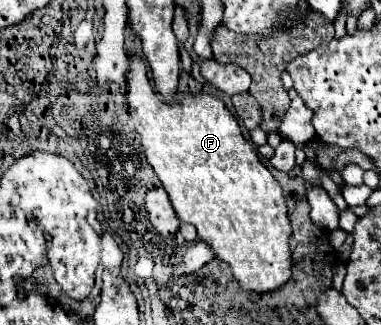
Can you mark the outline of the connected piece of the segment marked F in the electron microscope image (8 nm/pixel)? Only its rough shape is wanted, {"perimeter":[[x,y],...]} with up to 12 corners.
{"perimeter":[[213,95],[127,103],[179,221],[245,291],[291,277],[283,191]]}

